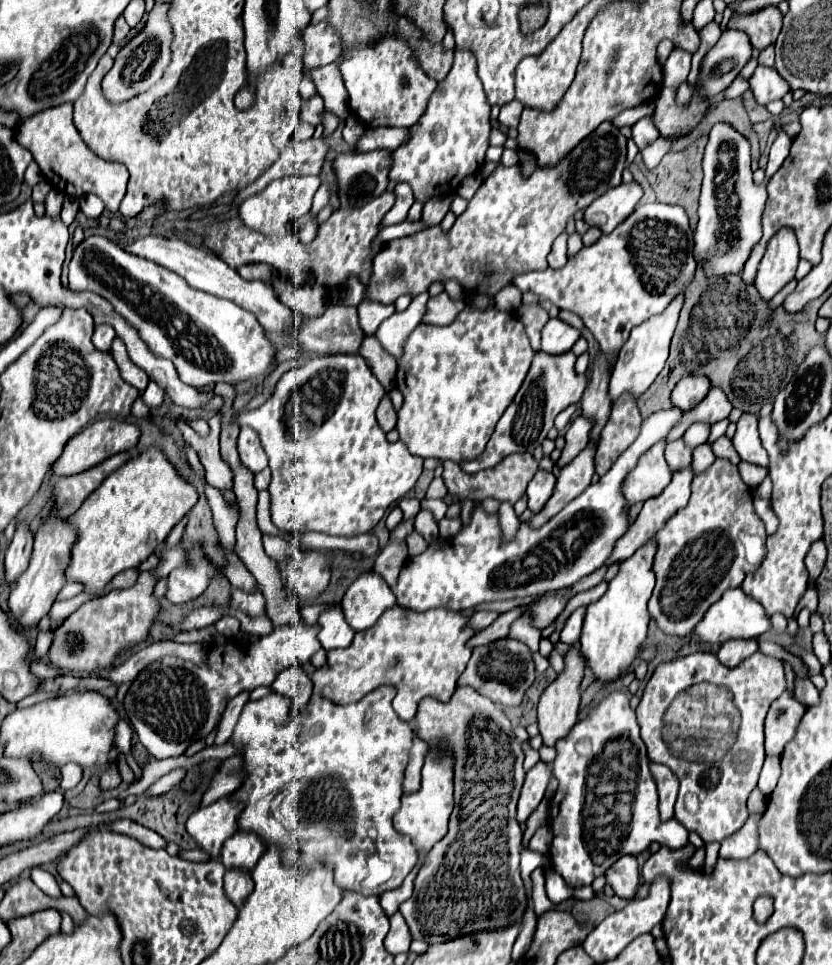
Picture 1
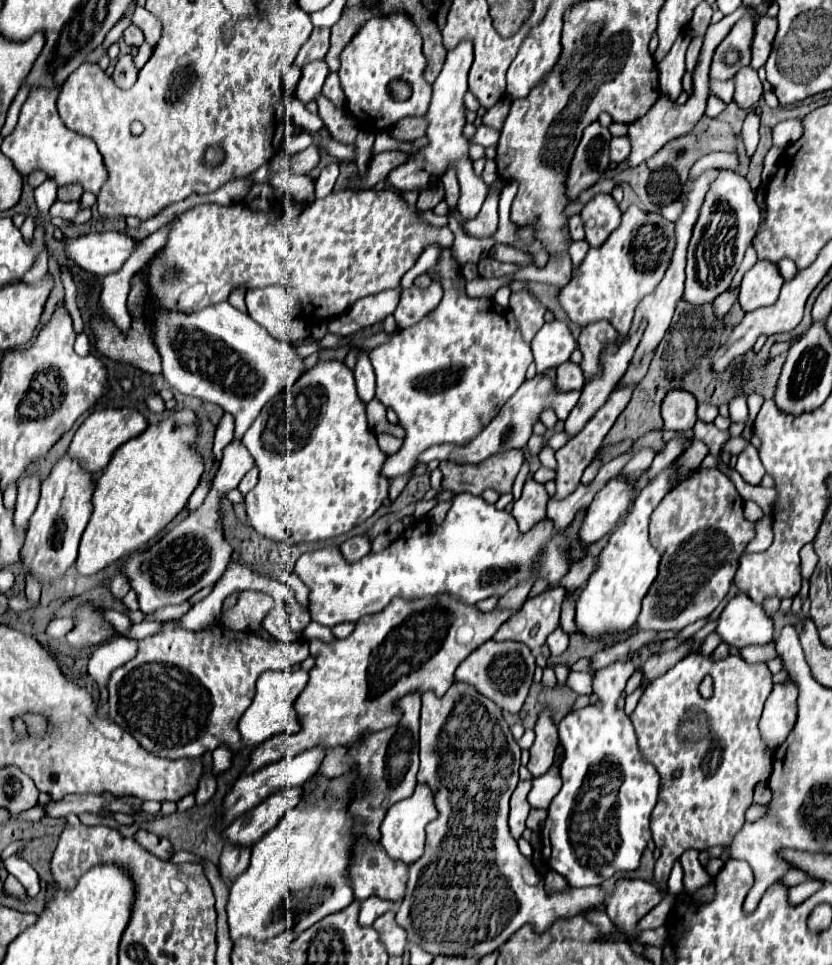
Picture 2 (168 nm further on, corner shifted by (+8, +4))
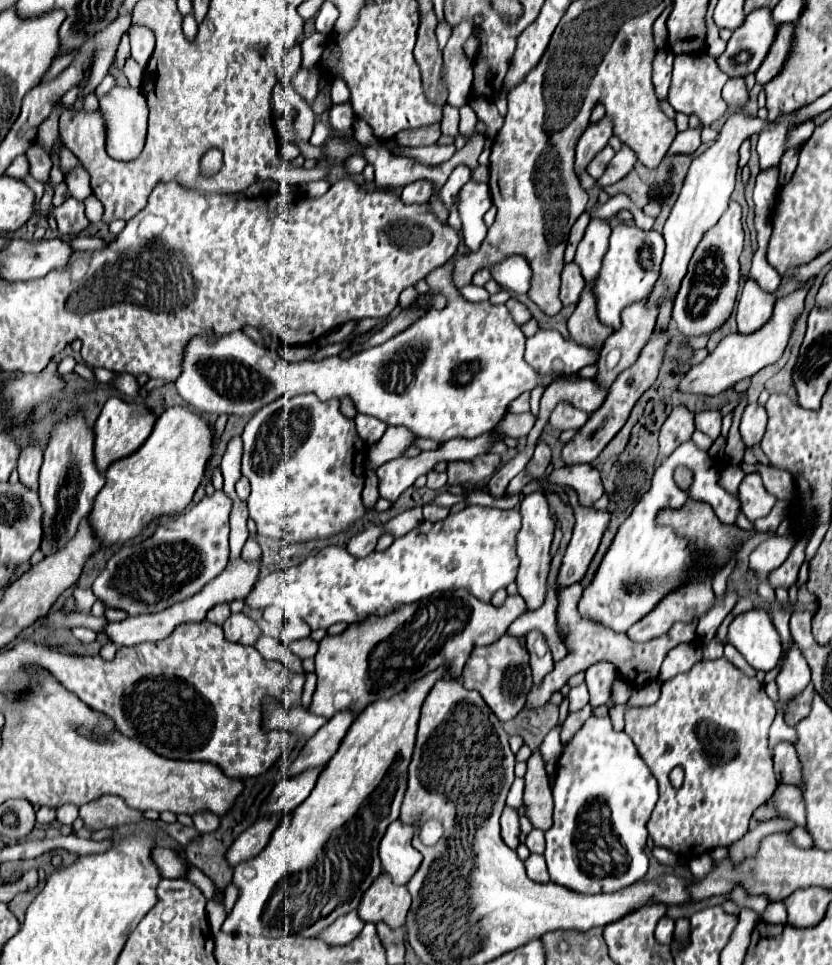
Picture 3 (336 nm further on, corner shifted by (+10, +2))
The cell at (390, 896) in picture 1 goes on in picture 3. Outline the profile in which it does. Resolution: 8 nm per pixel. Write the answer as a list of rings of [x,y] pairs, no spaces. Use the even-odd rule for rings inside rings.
[[[349,912],[347,916],[339,916],[339,920],[329,924],[321,934],[317,934],[317,938],[331,946],[347,944],[361,932],[363,926],[365,926],[365,922],[359,920],[357,912]]]

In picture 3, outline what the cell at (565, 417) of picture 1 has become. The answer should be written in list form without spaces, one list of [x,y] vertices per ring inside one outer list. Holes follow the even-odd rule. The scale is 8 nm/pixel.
[[[563,380],[563,384],[551,384],[551,386],[547,386],[545,388],[545,392],[543,392],[543,398],[541,398],[541,410],[539,410],[539,418],[537,418],[537,422],[535,422],[535,426],[533,426],[533,430],[531,430],[531,434],[535,434],[535,436],[541,436],[541,432],[543,432],[543,426],[547,424],[547,420],[549,420],[549,414],[553,412],[553,408],[559,404],[559,402],[563,402],[563,400],[567,400],[567,402],[571,402],[575,408],[579,408],[579,410],[585,410],[587,414],[593,414],[595,410],[599,410],[599,406],[603,404],[603,400],[607,398],[607,388],[601,388],[597,382],[593,382],[593,380],[577,380],[577,382],[569,382],[567,380],[567,384],[565,384],[565,380]]]

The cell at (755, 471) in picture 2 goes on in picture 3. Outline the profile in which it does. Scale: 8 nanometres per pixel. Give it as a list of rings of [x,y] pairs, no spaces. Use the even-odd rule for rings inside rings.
[[[747,474],[743,478],[743,482],[739,486],[739,496],[741,496],[741,504],[743,504],[741,510],[751,522],[765,518],[777,502],[777,498],[765,490],[759,474]]]

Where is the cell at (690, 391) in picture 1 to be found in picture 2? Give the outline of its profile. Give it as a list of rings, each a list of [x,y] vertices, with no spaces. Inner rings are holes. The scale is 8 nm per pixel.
[[[669,390],[661,404],[665,430],[691,430],[697,416],[697,400],[687,390]]]

